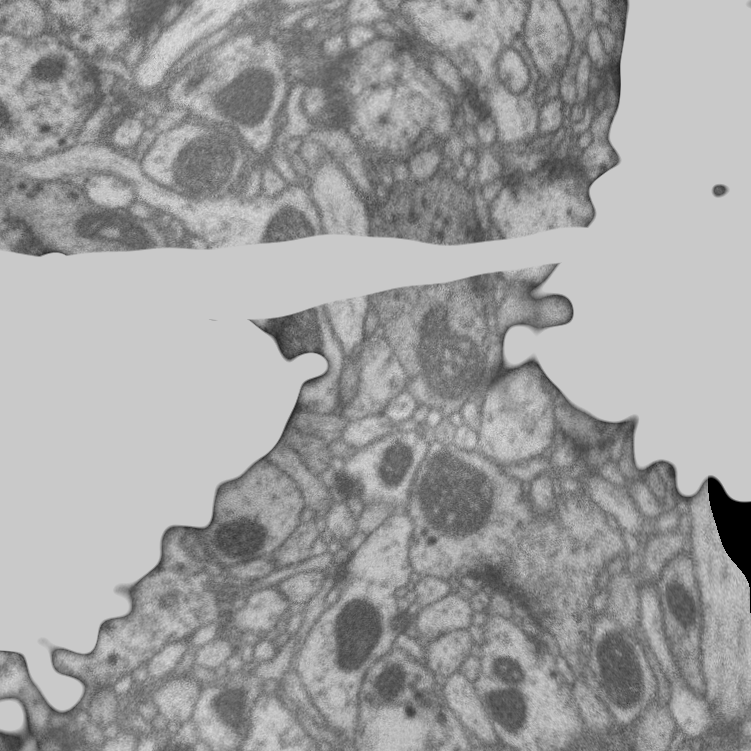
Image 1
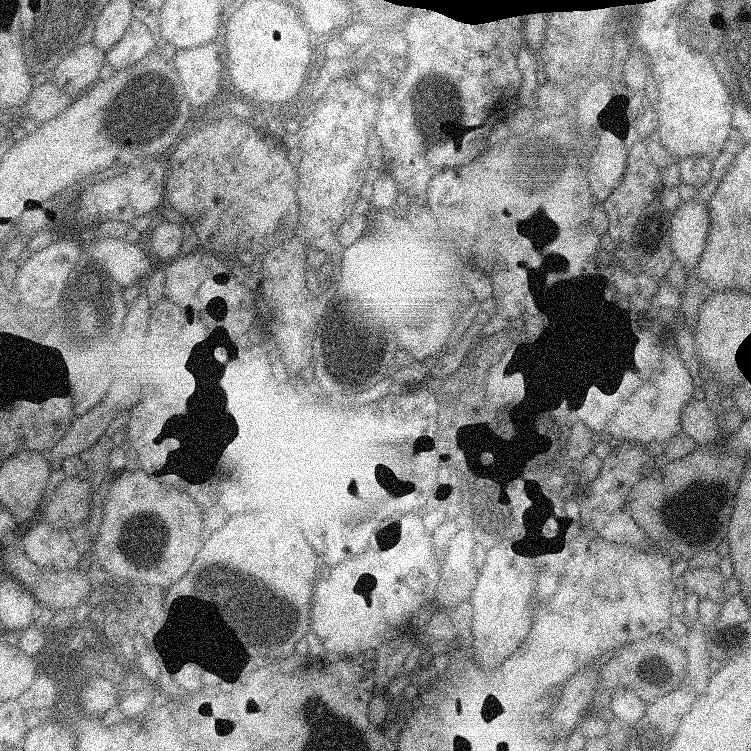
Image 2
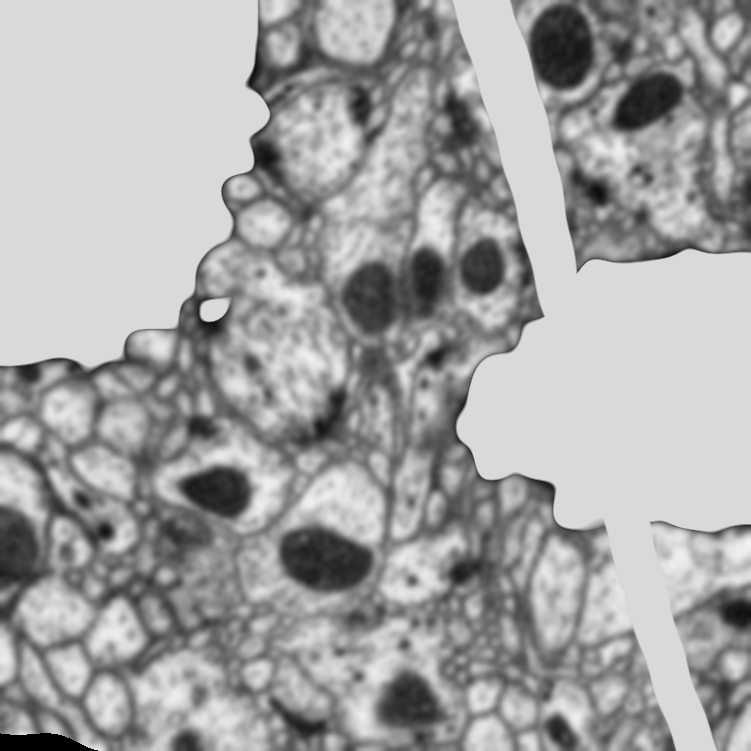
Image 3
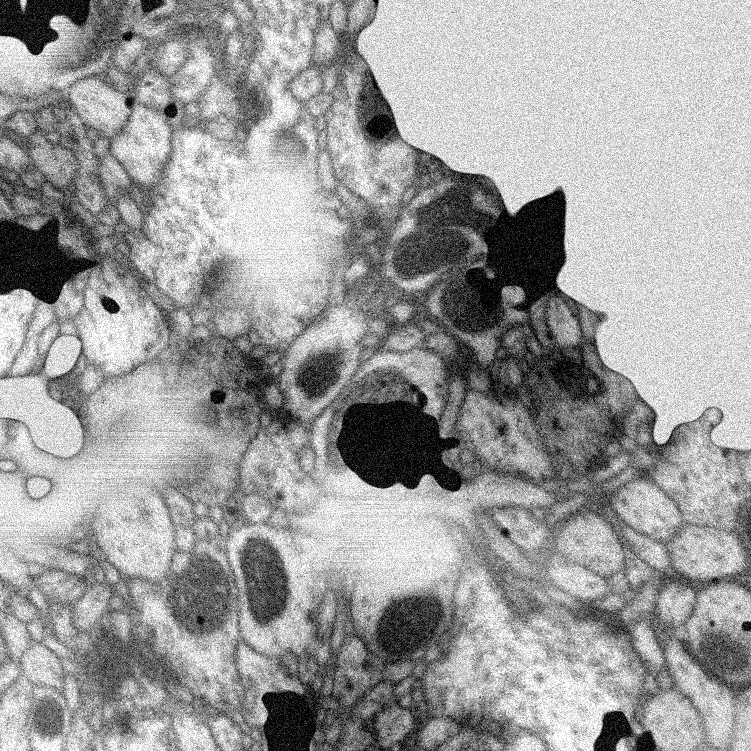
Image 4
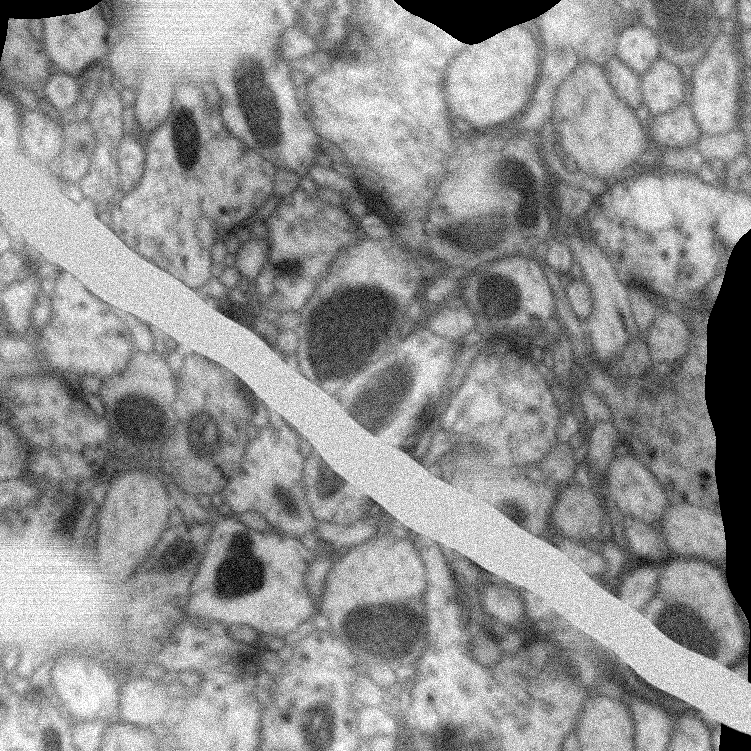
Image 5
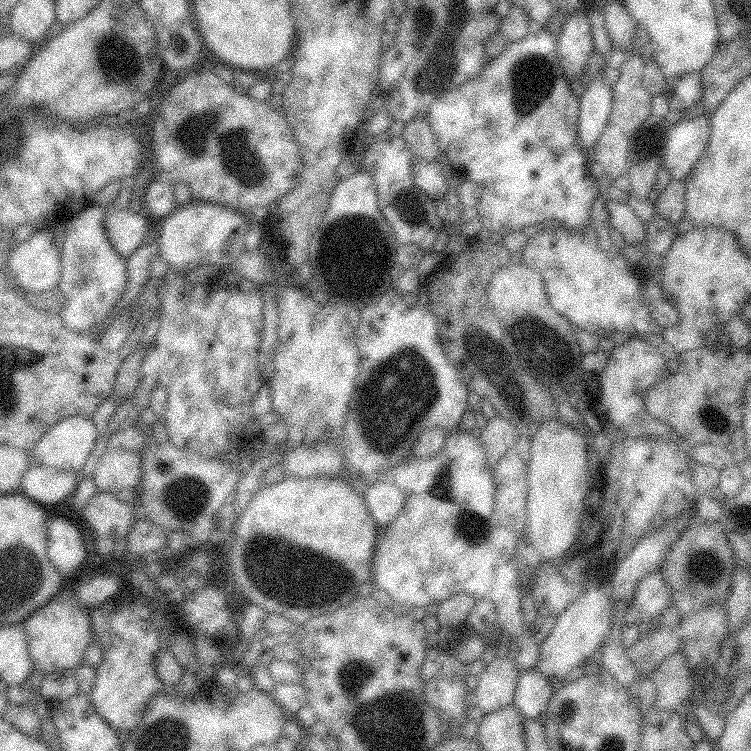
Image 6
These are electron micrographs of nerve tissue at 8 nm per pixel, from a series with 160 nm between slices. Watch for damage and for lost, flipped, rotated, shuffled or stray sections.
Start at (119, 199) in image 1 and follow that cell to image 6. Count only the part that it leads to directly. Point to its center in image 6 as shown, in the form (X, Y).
(128, 229)

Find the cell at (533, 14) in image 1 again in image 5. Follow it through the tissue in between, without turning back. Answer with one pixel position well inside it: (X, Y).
(153, 102)

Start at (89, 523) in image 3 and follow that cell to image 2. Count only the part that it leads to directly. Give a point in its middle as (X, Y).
(55, 590)

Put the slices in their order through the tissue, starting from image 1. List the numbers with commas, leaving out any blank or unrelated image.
1, 4, 5, 6, 2, 3

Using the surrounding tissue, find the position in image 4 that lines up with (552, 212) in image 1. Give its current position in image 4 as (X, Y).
(120, 326)

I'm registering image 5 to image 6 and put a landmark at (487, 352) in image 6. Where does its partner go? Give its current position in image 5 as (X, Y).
(202, 444)

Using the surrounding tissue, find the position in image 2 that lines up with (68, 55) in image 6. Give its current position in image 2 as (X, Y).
(116, 103)

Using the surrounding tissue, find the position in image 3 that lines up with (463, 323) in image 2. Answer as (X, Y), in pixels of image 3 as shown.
(580, 250)

